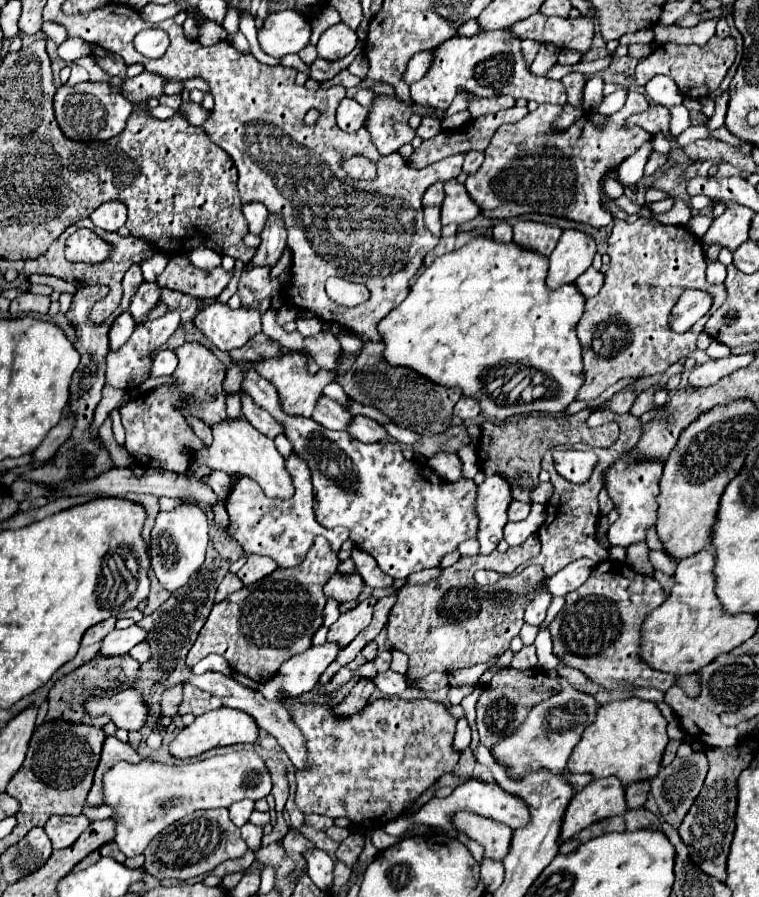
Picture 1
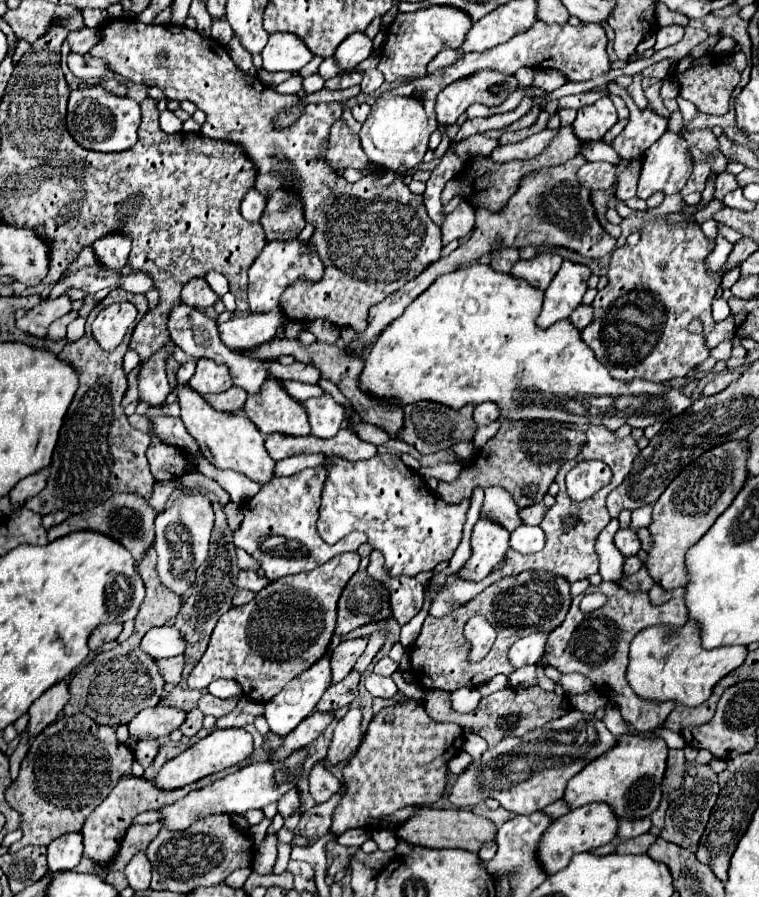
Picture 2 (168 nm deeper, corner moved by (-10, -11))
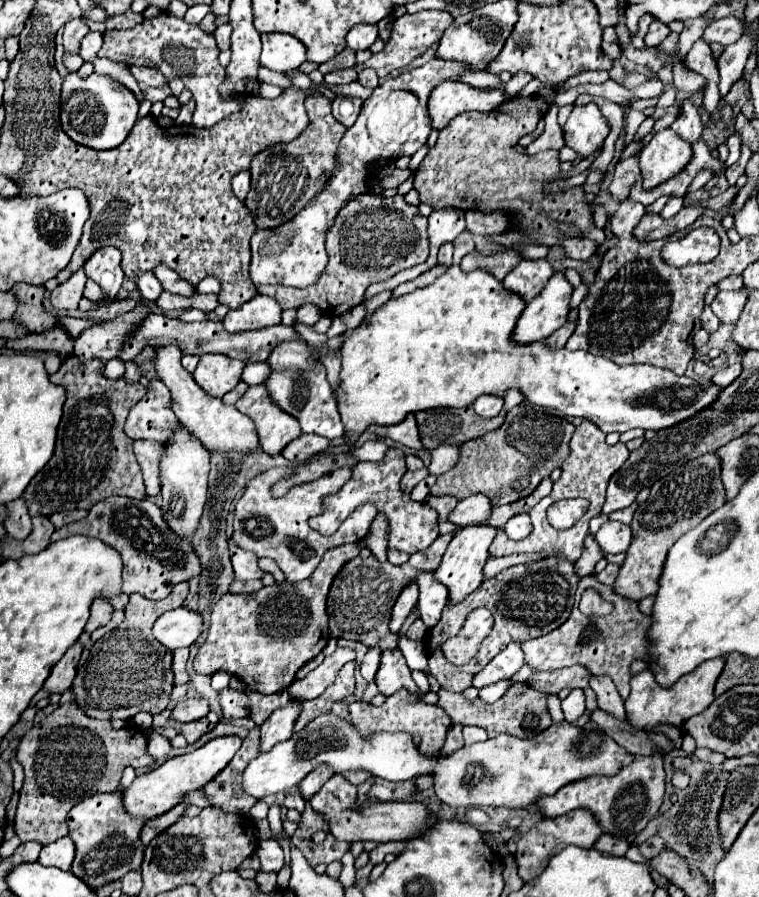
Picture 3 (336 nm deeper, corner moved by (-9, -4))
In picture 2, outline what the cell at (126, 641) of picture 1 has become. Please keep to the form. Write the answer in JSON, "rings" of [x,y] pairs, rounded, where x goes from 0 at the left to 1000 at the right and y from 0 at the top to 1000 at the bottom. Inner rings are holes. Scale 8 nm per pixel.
{"rings":[[[219,696],[192,705],[184,716],[184,722],[203,736],[224,734],[242,727],[242,713],[232,700],[224,700],[224,696]]]}

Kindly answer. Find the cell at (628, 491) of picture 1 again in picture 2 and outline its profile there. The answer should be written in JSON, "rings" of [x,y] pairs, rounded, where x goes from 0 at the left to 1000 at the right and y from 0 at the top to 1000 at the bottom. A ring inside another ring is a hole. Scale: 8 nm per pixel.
{"rings":[[[814,591],[809,606],[822,620],[835,620],[843,615],[843,602],[841,602],[838,593],[833,593],[833,591]]]}

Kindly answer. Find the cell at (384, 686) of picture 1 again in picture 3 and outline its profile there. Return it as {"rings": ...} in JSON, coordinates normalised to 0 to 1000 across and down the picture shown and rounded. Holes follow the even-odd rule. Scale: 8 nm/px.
{"rings":[[[489,721],[481,730],[481,735],[473,741],[476,753],[481,755],[481,759],[494,759],[494,750],[499,746],[499,737],[502,737],[502,724],[499,721]]]}

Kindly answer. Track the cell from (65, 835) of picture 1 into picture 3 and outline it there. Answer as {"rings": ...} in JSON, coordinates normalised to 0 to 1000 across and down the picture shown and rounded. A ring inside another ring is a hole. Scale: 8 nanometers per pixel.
{"rings":[[[83,933],[83,935],[75,935],[72,940],[59,942],[54,946],[49,960],[57,967],[75,967],[75,969],[91,971],[94,962],[96,962],[96,955],[99,955],[99,942],[91,933]]]}

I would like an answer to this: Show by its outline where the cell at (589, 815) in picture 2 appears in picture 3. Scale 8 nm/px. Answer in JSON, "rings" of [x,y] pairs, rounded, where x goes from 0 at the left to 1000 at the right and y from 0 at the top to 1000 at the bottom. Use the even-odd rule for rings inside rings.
{"rings":[[[758,902],[755,906],[744,906],[739,911],[731,913],[713,913],[705,922],[700,922],[692,931],[686,931],[684,940],[681,940],[681,967],[684,967],[684,978],[689,982],[702,982],[708,980],[718,969],[721,962],[739,951],[739,946],[744,946],[747,942],[760,942],[768,946],[776,946],[784,942],[784,938],[792,933],[792,920],[787,920],[784,911],[779,911],[776,904],[771,902]]]}

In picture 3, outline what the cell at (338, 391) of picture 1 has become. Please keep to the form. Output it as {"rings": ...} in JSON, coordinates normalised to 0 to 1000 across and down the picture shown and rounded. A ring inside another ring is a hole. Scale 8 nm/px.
{"rings":[[[325,405],[320,409],[320,416],[318,416],[318,423],[325,427],[325,429],[336,429],[336,427],[347,427],[352,420],[354,420],[357,411],[352,405]]]}

